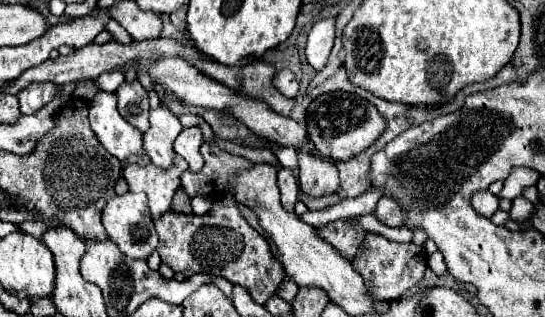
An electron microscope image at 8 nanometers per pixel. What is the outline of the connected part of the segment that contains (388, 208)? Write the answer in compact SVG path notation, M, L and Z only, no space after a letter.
M381 198L373 210L373 214L385 224L385 226L401 226L401 212L397 210L395 202L389 202L389 198Z

